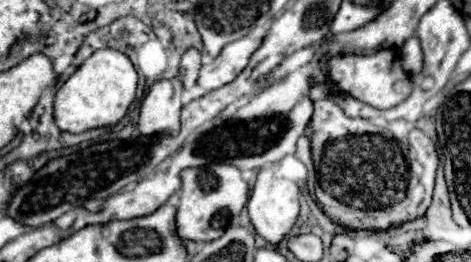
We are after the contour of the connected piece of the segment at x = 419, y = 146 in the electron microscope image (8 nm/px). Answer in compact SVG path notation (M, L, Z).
M412 129L410 131L410 145L416 151L416 159L418 163L424 167L422 173L422 185L430 191L424 193L424 201L422 201L422 209L428 207L430 197L432 197L432 187L434 187L434 177L436 177L436 169L438 169L438 153L436 153L436 145L430 137L426 137L420 129Z

